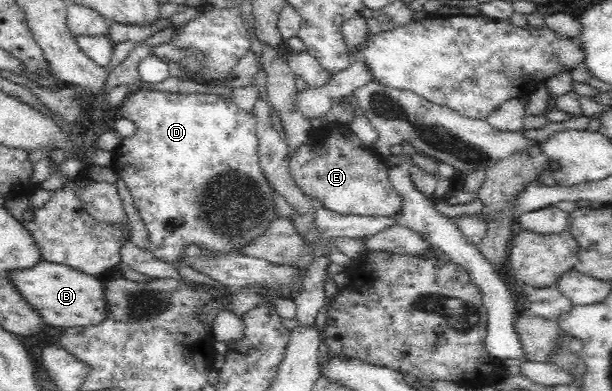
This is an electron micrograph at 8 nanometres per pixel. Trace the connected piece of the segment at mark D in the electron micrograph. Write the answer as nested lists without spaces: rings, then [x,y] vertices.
[[[135,88],[124,99],[123,104],[117,110],[117,115],[133,121],[136,125],[136,130],[132,136],[124,138],[120,144],[121,146],[115,151],[115,171],[117,171],[117,174],[122,178],[130,191],[134,201],[134,207],[147,228],[150,235],[150,244],[147,249],[154,257],[175,267],[182,262],[178,254],[187,245],[195,244],[204,246],[205,249],[216,250],[216,253],[231,253],[235,246],[245,245],[247,241],[253,241],[259,233],[265,231],[265,227],[269,225],[269,221],[273,221],[277,217],[272,197],[275,191],[270,187],[265,176],[263,176],[261,166],[259,165],[256,118],[253,113],[246,113],[229,99],[211,93],[185,95],[185,93],[163,93],[163,91]]]

